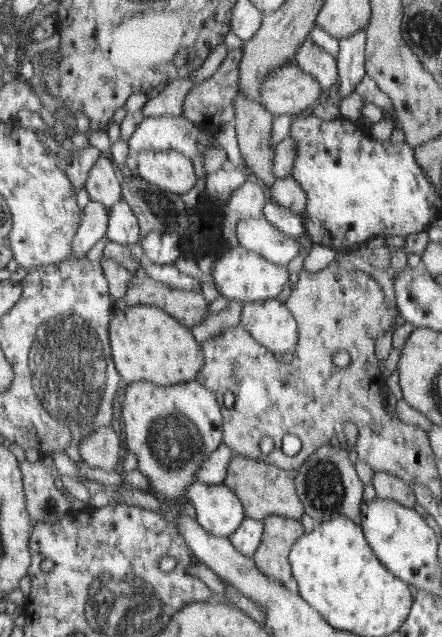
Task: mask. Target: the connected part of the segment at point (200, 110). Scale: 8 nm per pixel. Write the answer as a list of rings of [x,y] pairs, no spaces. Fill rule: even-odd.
[[[243,49],[229,51],[216,72],[202,83],[196,83],[184,101],[184,116],[200,124],[208,116],[218,116],[222,108],[226,118],[220,122],[235,120],[234,99],[239,93],[240,65]]]

